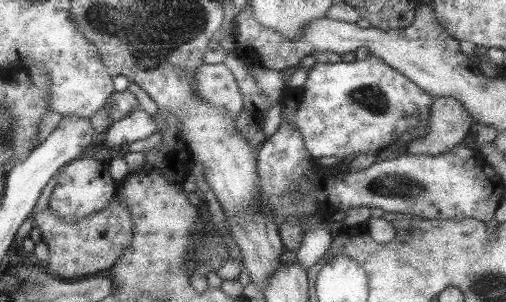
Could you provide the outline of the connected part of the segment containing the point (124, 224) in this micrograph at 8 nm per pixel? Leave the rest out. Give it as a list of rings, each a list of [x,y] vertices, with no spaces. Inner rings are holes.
[[[116,181],[117,194],[109,207],[75,223],[65,223],[50,209],[30,215],[33,227],[39,227],[43,244],[49,251],[46,271],[55,277],[72,278],[110,270],[113,263],[123,255],[132,238],[132,217],[126,205],[118,199],[121,181]]]

